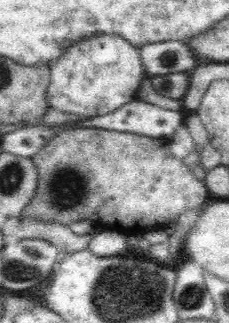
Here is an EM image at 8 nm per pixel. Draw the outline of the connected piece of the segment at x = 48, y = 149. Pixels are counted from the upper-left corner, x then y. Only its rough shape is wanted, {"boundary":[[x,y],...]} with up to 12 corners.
{"boundary":[[57,128],[20,214],[120,232],[209,201],[169,138]]}

